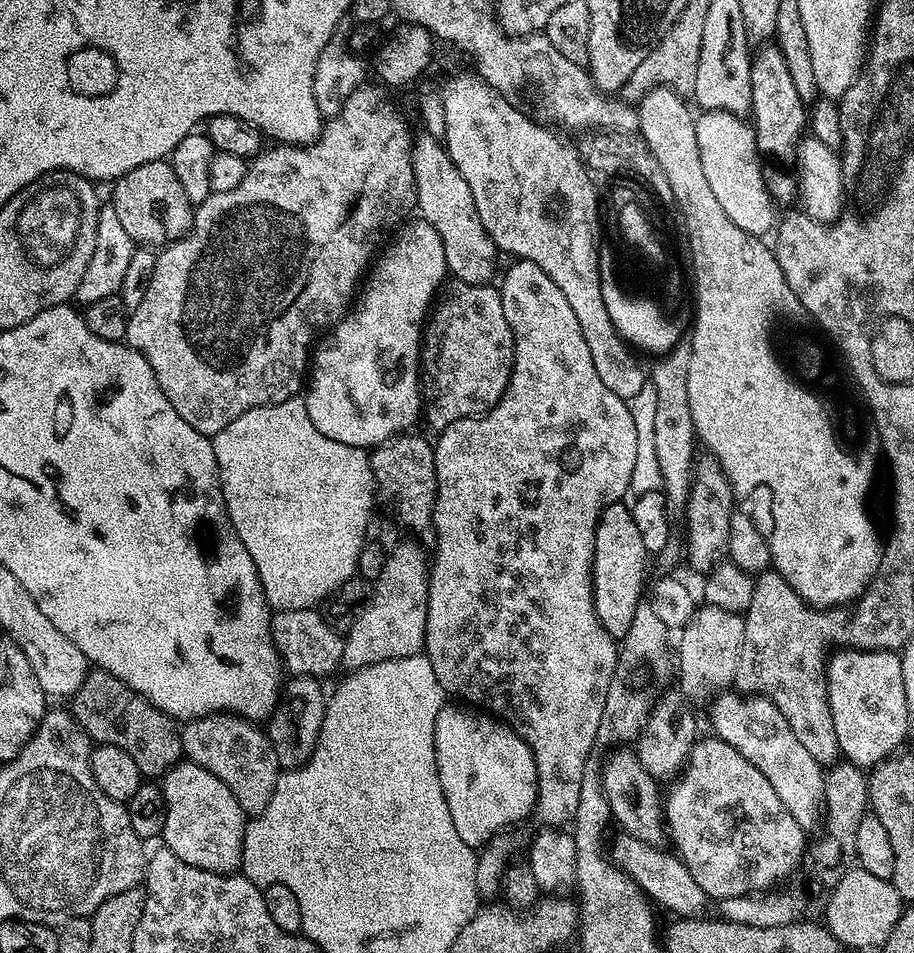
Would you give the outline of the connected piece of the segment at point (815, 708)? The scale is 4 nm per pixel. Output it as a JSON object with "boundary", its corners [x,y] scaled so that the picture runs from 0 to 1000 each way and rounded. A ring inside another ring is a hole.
{"boundary":[[[841,598],[829,607],[833,623],[821,627],[821,636],[813,643],[814,668],[804,721],[811,727],[830,728],[841,733],[859,750],[883,790],[898,804],[909,804],[916,801],[920,788],[906,740],[904,685],[909,672],[916,672],[919,678],[932,678],[928,663],[932,643],[916,641],[919,643],[914,655],[906,651],[903,641],[893,641],[876,626],[853,600]]]}

